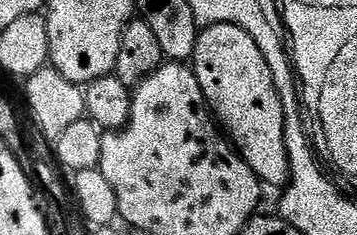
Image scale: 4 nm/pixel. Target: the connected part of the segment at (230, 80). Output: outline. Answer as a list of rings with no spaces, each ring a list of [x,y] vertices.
[[[235,25],[205,26],[196,39],[192,68],[215,122],[228,134],[244,163],[252,167],[263,186],[285,186],[290,180],[290,160],[284,107],[272,67],[256,47],[256,39]]]

